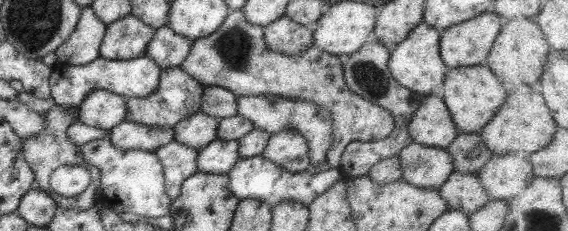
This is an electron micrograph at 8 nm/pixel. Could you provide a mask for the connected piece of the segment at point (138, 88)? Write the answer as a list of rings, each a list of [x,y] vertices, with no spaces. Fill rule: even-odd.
[[[145,56],[128,60],[106,60],[98,57],[84,65],[54,67],[50,73],[49,87],[55,106],[78,108],[92,89],[105,90],[123,98],[144,98],[152,94],[159,83],[161,68]]]

